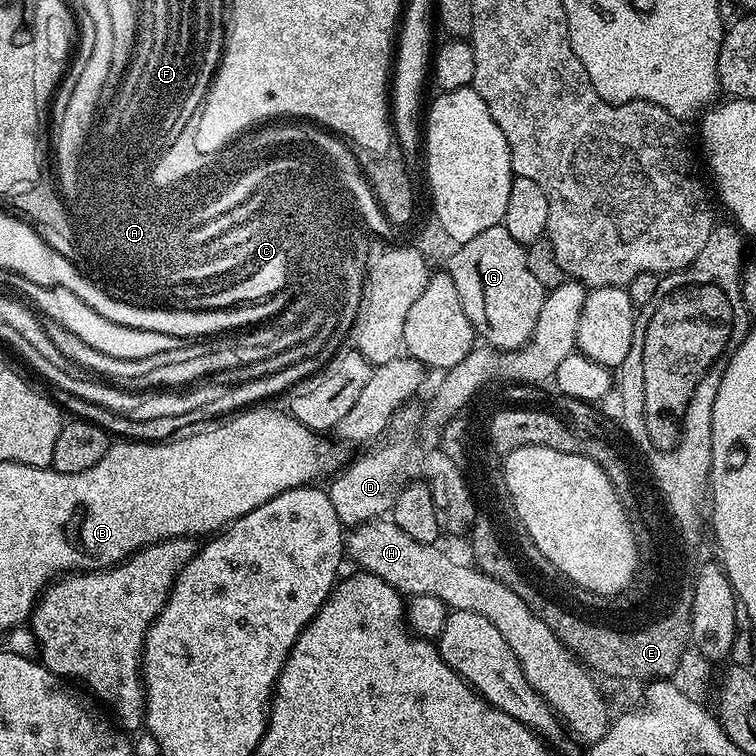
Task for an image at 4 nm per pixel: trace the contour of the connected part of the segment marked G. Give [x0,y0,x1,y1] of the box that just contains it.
[446,226,546,350]

